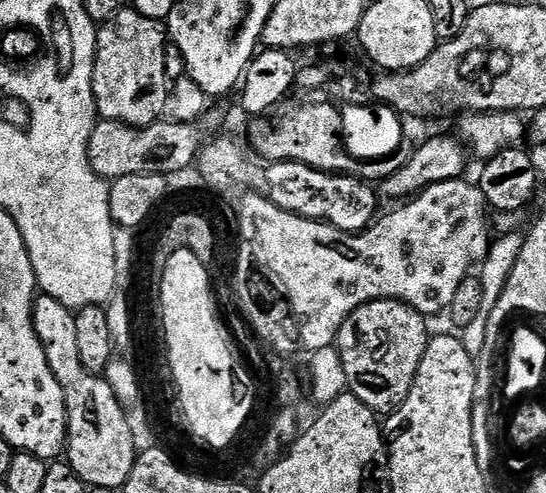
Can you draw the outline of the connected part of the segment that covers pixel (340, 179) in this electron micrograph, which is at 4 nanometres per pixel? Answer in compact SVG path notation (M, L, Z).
M286 160L284 170L284 210L306 219L329 221L340 230L359 232L369 226L365 209L358 203L359 180L329 172L317 172L302 162Z

